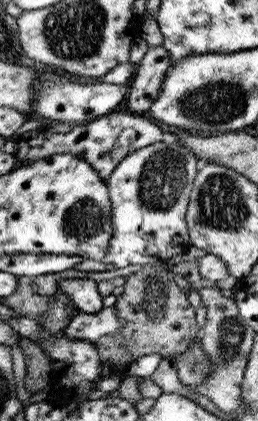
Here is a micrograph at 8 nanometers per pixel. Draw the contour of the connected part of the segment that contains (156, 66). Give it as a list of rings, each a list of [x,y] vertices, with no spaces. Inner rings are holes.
[[[163,45],[148,48],[140,68],[134,75],[132,90],[120,108],[134,114],[148,111],[157,99],[165,72],[169,68],[171,68],[169,54]]]

